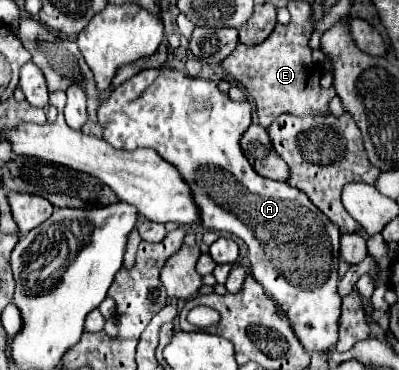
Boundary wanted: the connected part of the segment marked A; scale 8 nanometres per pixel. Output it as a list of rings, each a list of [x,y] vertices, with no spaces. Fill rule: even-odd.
[[[146,68],[110,94],[110,98],[98,108],[98,124],[102,126],[102,138],[116,150],[156,150],[190,186],[192,200],[200,214],[200,224],[210,230],[228,232],[246,242],[254,280],[286,314],[296,338],[308,354],[328,354],[336,346],[338,322],[342,316],[342,300],[336,288],[342,232],[326,218],[326,214],[314,208],[310,198],[306,198],[298,188],[254,172],[240,146],[242,134],[252,124],[252,106],[248,100],[232,100],[228,92],[222,92],[216,82],[210,80],[190,78],[168,68]]]

